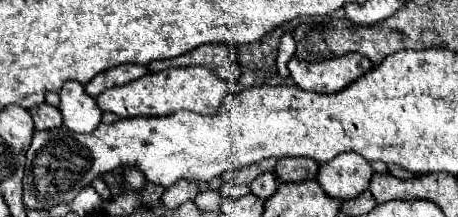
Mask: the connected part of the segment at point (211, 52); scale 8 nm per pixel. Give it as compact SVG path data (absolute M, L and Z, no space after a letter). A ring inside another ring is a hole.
M205 44L199 46L197 50L191 50L189 54L183 54L181 58L151 62L147 64L147 70L159 72L171 66L203 66L213 70L223 80L235 80L239 74L239 68L233 64L233 56L225 44Z

